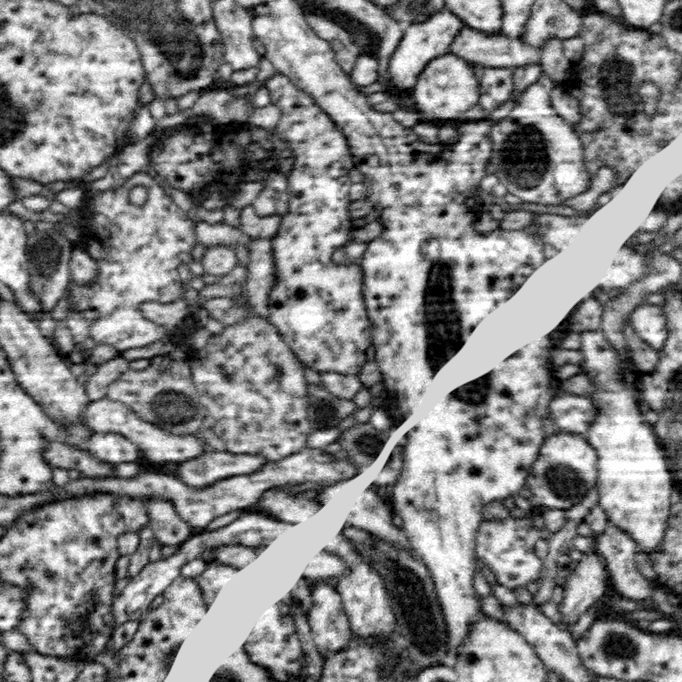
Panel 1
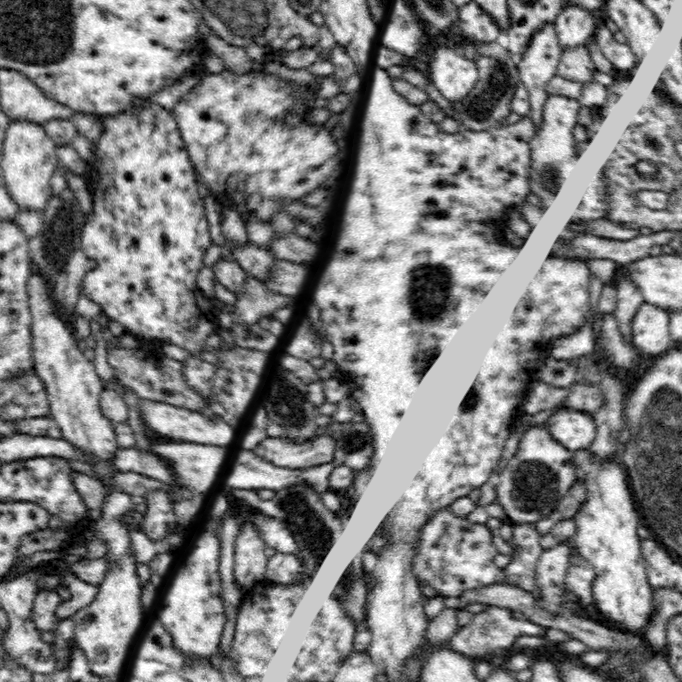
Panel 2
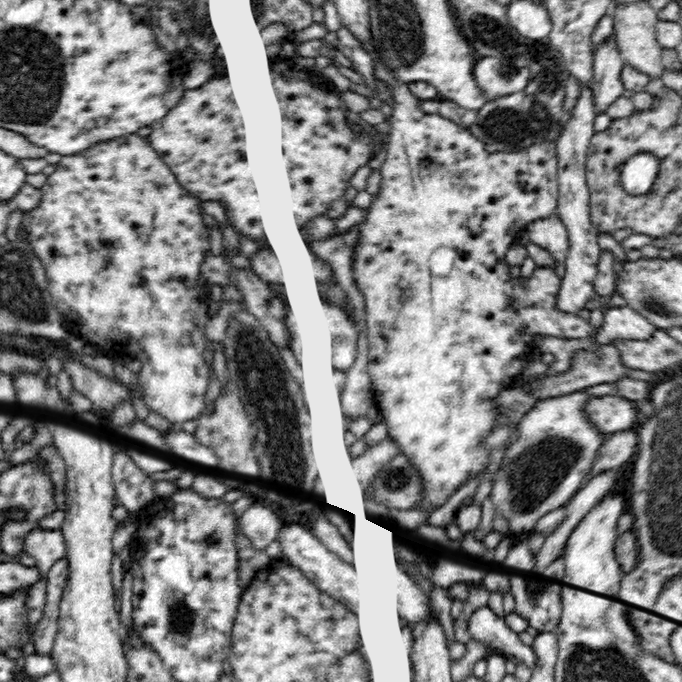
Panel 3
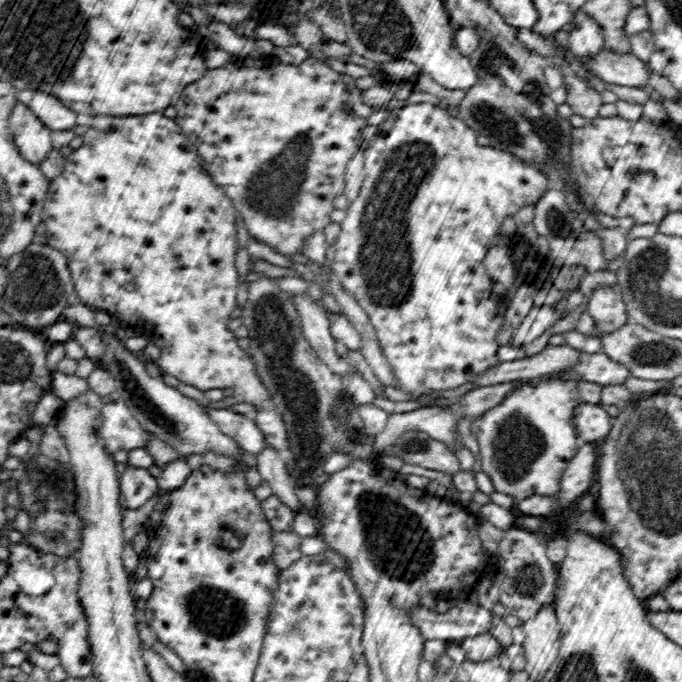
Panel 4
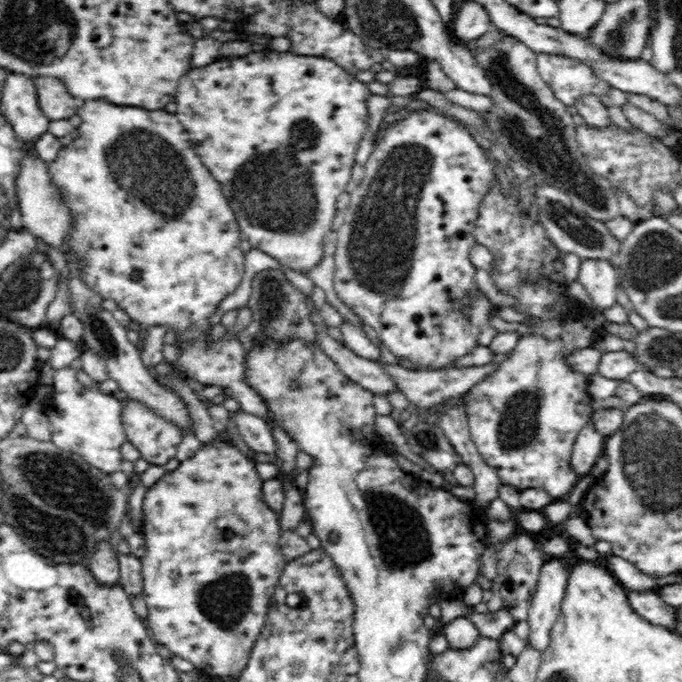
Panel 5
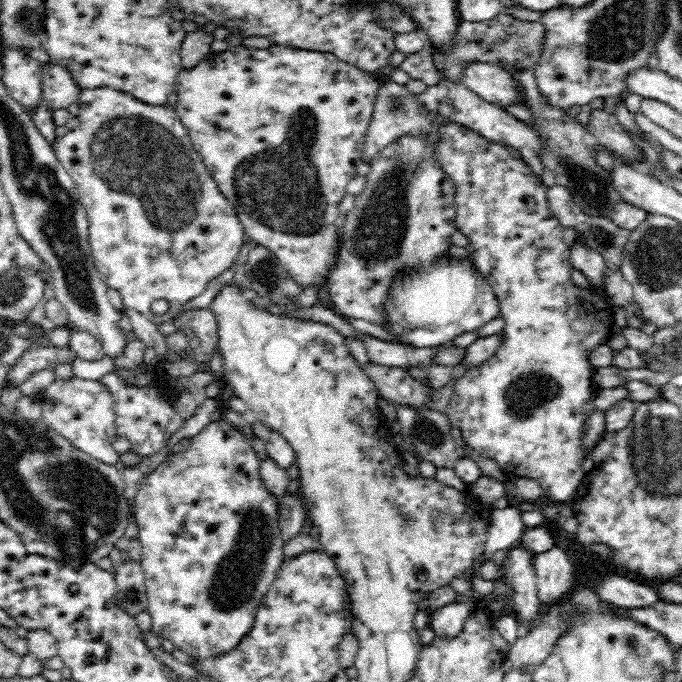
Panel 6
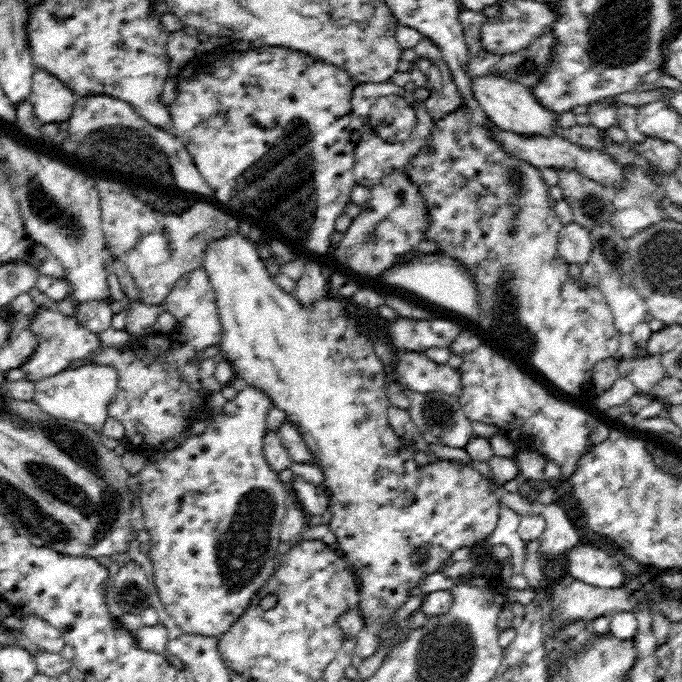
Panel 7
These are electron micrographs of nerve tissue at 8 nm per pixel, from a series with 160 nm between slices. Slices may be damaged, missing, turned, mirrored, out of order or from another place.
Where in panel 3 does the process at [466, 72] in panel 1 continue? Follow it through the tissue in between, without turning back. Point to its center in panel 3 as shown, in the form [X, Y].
[487, 70]

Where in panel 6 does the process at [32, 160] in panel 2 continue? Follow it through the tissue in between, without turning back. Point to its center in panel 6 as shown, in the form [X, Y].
[22, 74]

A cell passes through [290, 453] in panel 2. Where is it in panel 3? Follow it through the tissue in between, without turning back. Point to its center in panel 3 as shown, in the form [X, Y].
[362, 472]

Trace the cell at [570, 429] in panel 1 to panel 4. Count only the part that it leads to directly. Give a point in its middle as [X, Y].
[592, 423]

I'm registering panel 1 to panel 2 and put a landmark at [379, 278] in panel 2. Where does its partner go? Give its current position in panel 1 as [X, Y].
[400, 266]

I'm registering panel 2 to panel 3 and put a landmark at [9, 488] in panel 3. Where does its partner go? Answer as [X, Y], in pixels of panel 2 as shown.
[15, 481]

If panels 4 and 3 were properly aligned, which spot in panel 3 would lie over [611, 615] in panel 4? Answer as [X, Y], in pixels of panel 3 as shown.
[604, 617]

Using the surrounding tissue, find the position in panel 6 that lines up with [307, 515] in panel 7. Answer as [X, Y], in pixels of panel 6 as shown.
[303, 524]

